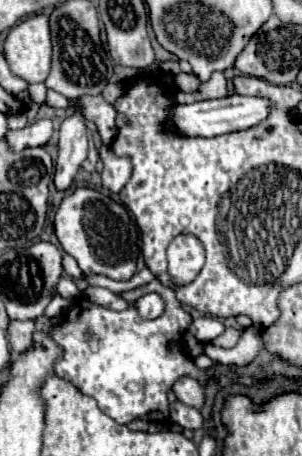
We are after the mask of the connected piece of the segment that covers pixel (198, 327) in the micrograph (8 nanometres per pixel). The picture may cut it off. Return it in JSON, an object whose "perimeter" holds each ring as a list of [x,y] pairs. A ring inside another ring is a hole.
{"perimeter":[[[200,316],[196,320],[192,320],[190,324],[190,334],[196,336],[196,340],[200,340],[202,344],[214,340],[216,336],[220,336],[224,332],[224,324],[216,318],[208,318],[208,316]]]}

